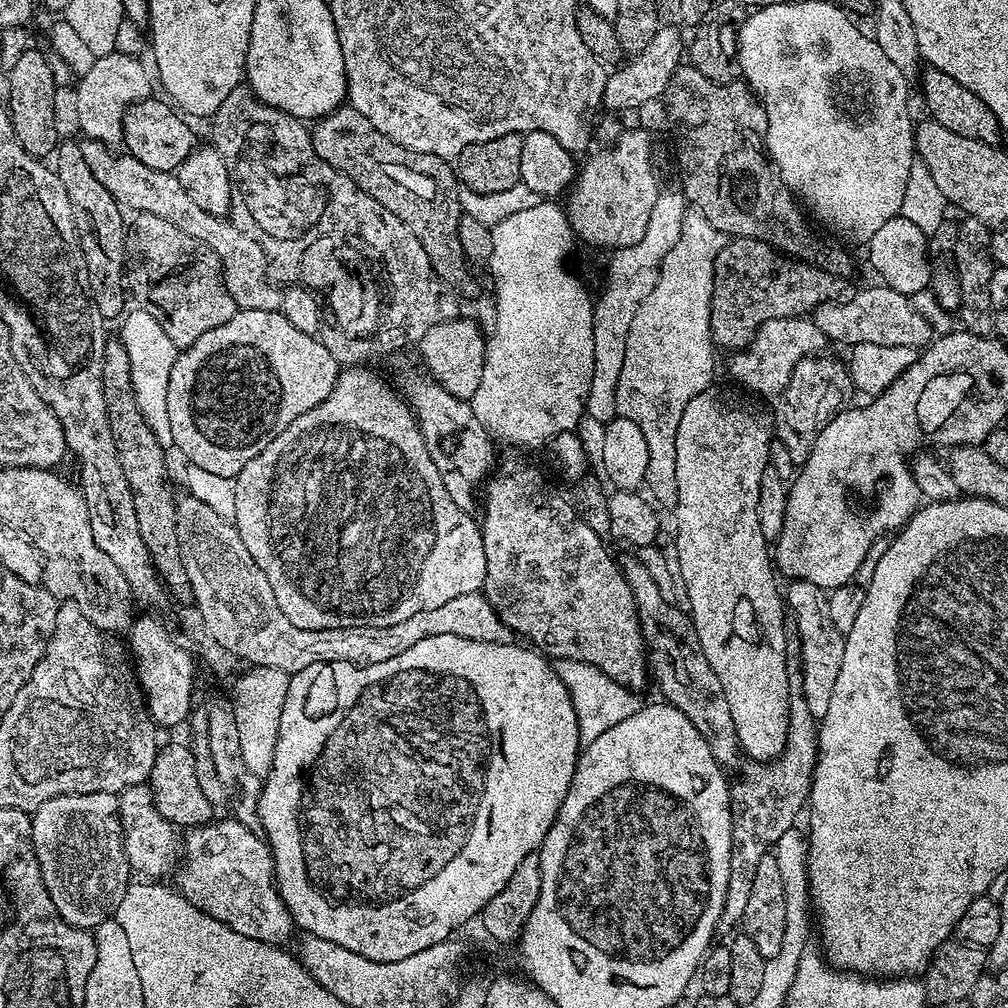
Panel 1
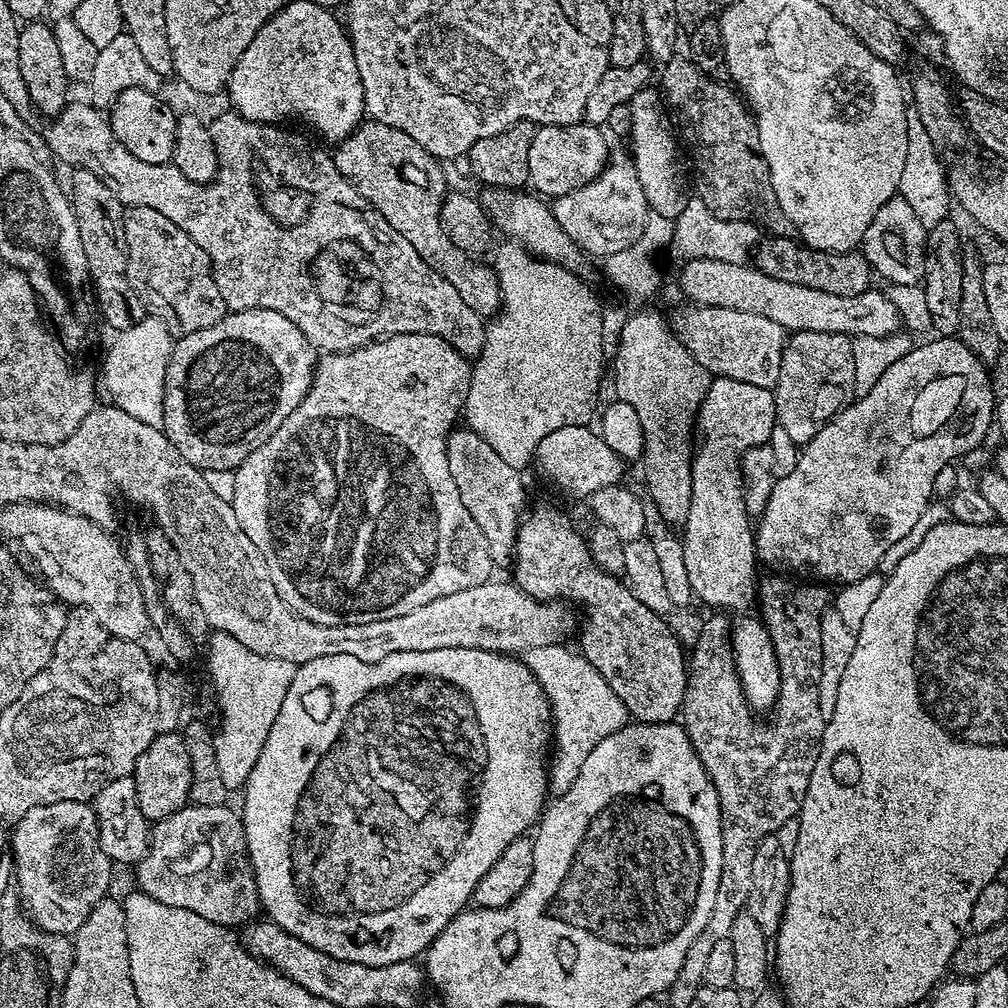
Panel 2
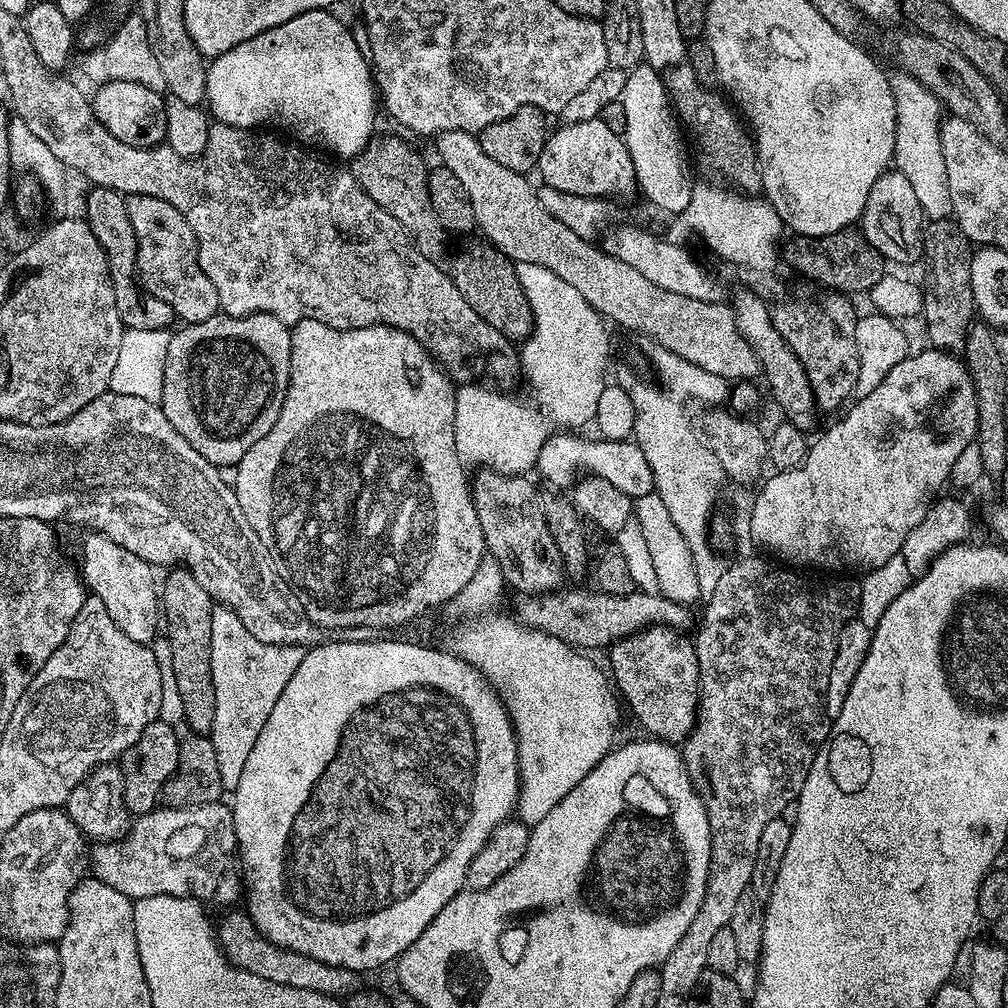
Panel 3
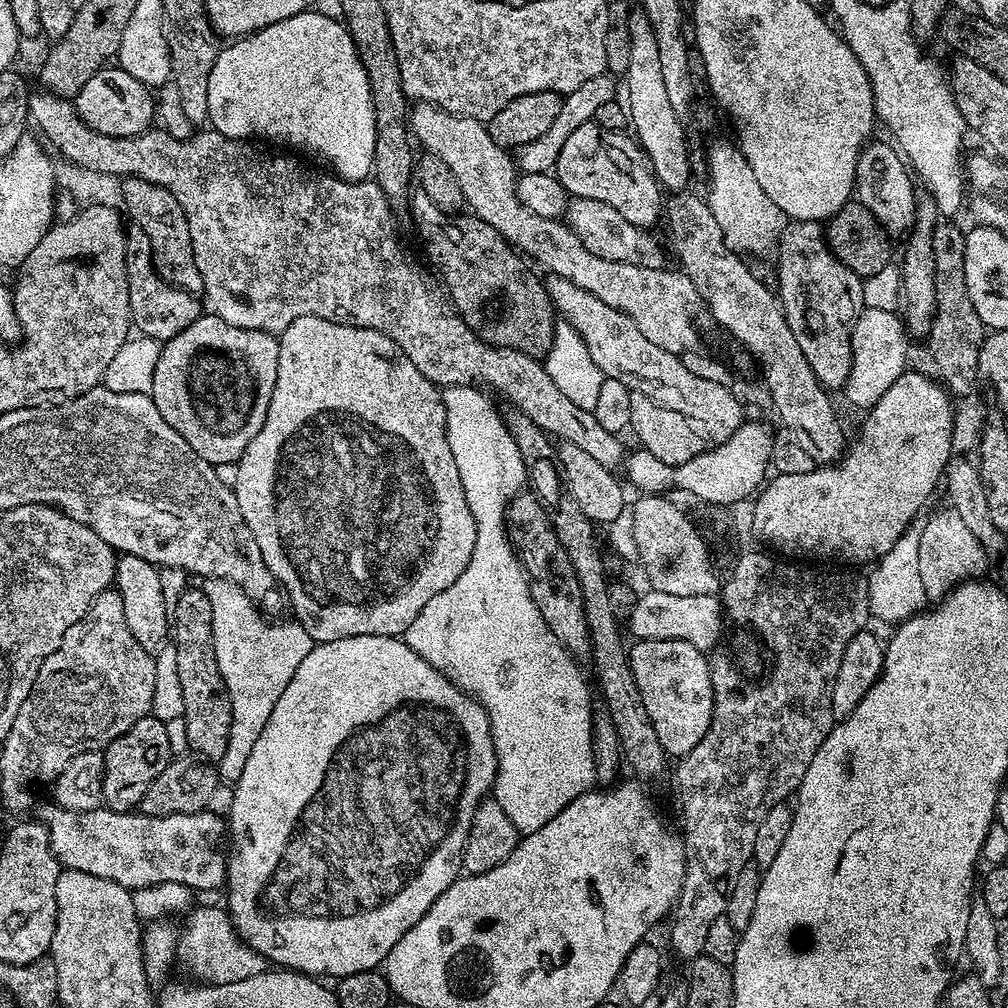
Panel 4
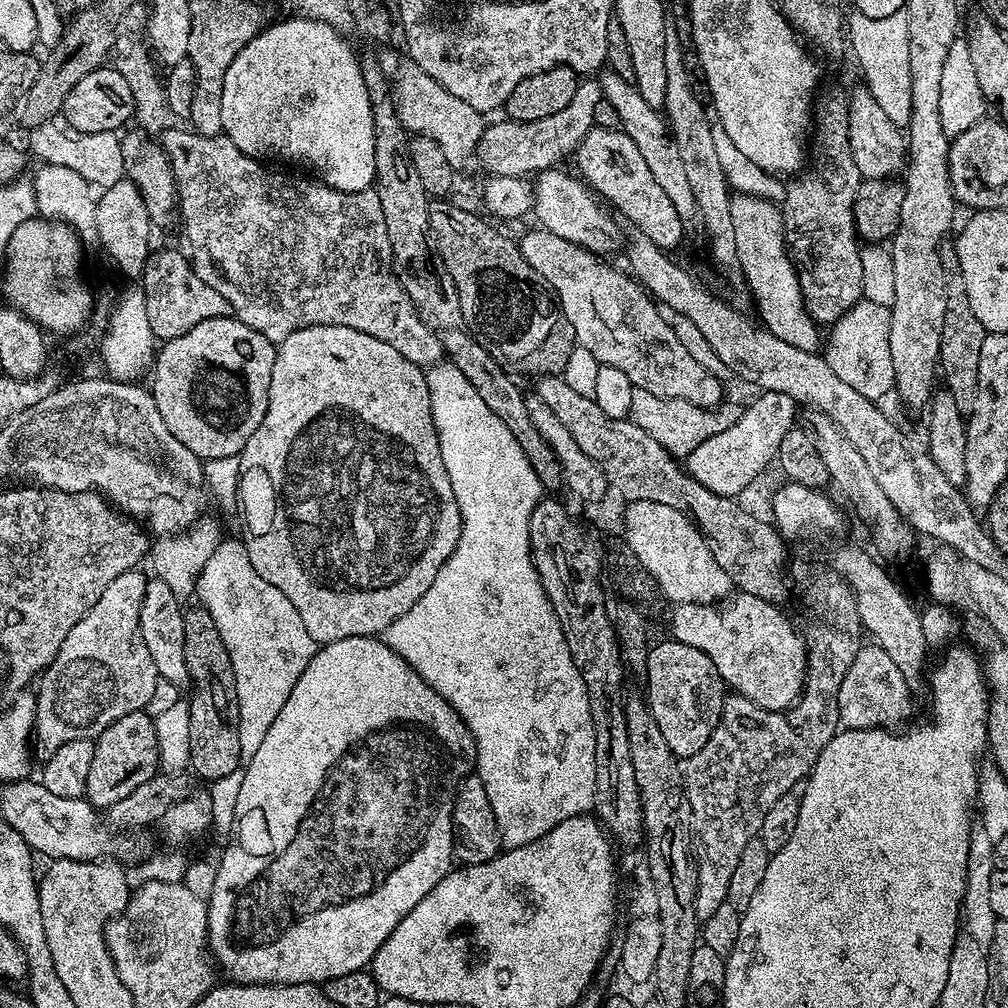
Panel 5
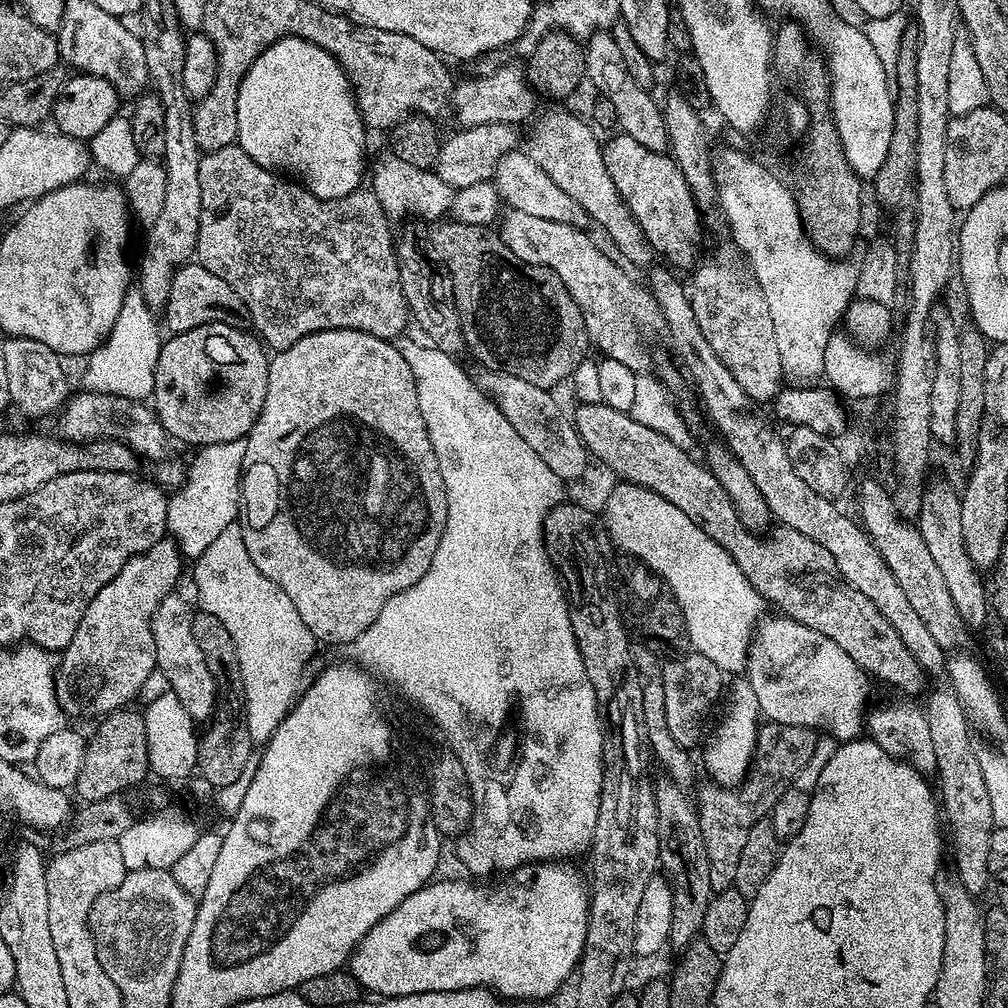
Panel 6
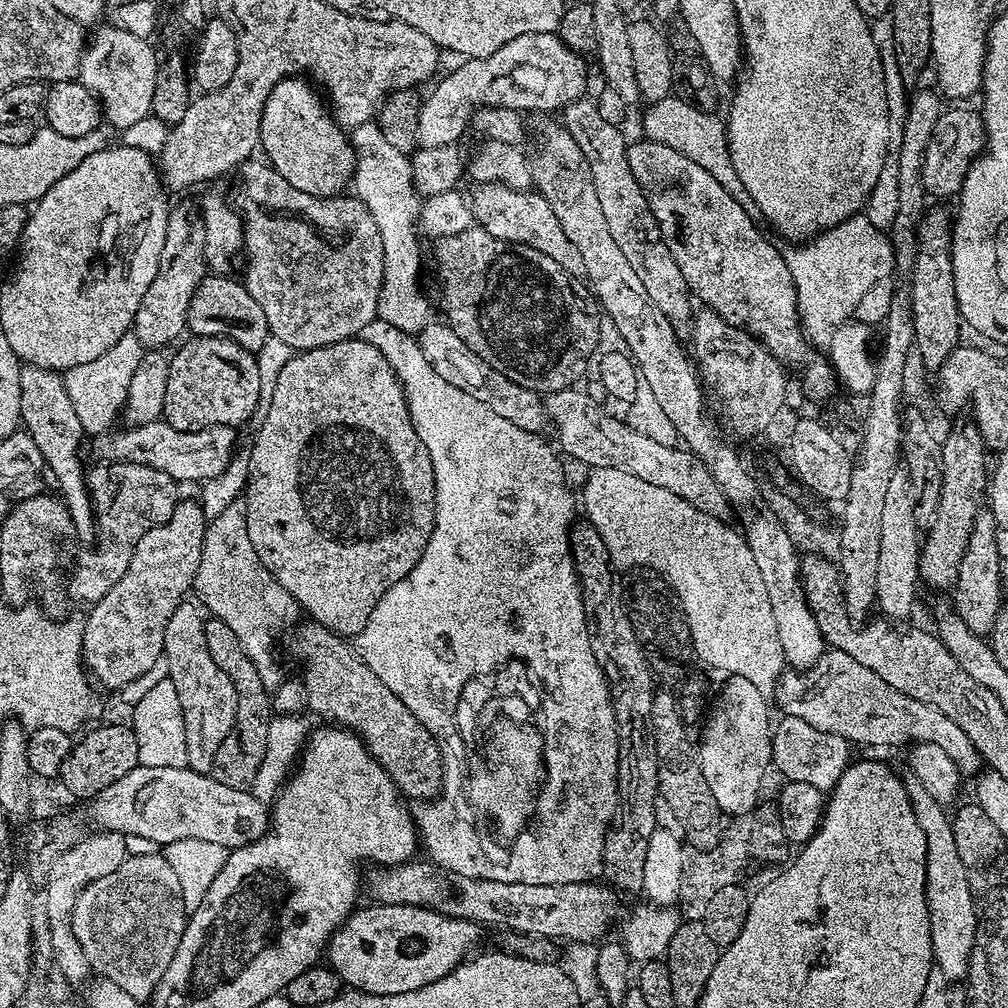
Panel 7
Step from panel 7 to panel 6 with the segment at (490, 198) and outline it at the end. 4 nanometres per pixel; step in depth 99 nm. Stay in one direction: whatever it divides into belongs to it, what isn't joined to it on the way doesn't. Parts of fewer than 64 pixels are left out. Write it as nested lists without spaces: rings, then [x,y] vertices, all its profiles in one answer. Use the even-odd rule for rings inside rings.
[[[515,210],[507,213],[508,221],[501,223],[498,235],[502,242],[522,262],[548,268],[570,290],[570,298],[578,306],[584,319],[589,341],[601,353],[601,357],[623,362],[637,374],[649,371],[652,356],[644,341],[644,328],[661,323],[656,300],[647,287],[635,284],[590,237],[583,227],[562,222],[550,222],[550,218],[534,218],[534,214],[522,214]]]

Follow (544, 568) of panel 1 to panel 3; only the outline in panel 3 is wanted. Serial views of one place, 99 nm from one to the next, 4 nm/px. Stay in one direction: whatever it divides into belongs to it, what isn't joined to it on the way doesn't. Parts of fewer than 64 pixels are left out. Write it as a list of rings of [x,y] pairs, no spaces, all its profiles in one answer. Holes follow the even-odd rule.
[[[653,624],[650,628],[642,628],[634,635],[616,641],[607,649],[606,655],[608,655],[607,667],[610,669],[611,683],[622,697],[627,711],[629,708],[633,718],[648,731],[645,733],[657,740],[665,740],[667,744],[683,745],[685,738],[692,733],[692,727],[696,725],[696,707],[700,701],[695,643],[689,637],[687,640],[684,634],[675,628]]]

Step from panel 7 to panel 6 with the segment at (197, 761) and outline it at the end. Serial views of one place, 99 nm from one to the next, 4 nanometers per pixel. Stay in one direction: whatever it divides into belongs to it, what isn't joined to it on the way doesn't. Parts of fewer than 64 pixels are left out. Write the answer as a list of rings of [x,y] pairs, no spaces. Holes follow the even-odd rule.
[[[173,594],[162,598],[158,610],[152,615],[152,633],[154,634],[154,650],[156,651],[156,666],[166,674],[169,691],[178,696],[186,713],[195,722],[208,722],[213,719],[212,711],[216,708],[216,684],[218,678],[210,674],[210,666],[206,666],[206,658],[194,639],[194,608],[191,603]]]

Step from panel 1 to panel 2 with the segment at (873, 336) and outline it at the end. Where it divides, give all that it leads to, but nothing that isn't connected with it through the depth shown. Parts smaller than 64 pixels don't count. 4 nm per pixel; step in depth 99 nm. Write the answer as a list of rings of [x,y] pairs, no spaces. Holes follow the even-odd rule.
[[[714,258],[686,260],[679,267],[680,288],[692,299],[689,301],[693,305],[762,314],[762,318],[778,322],[778,326],[789,333],[837,332],[855,338],[893,336],[902,328],[901,316],[884,290],[869,290],[853,296],[826,294],[826,290],[798,286],[798,282],[782,282],[778,278],[770,278],[770,274],[762,274],[759,268],[747,263],[731,264]]]

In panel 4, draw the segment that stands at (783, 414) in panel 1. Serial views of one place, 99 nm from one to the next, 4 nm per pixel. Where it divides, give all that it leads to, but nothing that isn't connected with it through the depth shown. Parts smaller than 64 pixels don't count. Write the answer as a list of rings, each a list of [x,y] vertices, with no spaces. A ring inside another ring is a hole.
[[[793,220],[784,229],[784,233],[780,236],[778,241],[778,253],[780,257],[776,260],[776,280],[780,283],[778,287],[778,299],[784,317],[786,318],[786,326],[790,326],[790,331],[794,334],[794,339],[798,341],[799,348],[802,349],[802,354],[806,354],[806,362],[810,362],[810,370],[814,370],[814,374],[820,379],[820,383],[829,390],[843,389],[844,384],[848,381],[850,374],[850,362],[852,361],[852,331],[858,322],[858,318],[864,313],[865,304],[863,302],[863,286],[865,277],[854,274],[854,270],[850,270],[850,266],[846,266],[839,258],[832,253],[828,246],[826,239],[826,232],[817,221],[814,220]]]

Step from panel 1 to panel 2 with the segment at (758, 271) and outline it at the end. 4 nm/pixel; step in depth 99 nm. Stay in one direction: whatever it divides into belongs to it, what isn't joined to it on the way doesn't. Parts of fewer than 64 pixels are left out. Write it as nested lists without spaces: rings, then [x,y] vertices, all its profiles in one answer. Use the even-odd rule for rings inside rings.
[[[765,235],[754,249],[754,264],[762,274],[770,274],[770,278],[778,278],[782,282],[798,282],[798,286],[810,286],[814,290],[826,290],[826,294],[839,296],[867,292],[871,285],[868,283],[874,280],[867,258],[859,251],[819,252],[791,235]]]

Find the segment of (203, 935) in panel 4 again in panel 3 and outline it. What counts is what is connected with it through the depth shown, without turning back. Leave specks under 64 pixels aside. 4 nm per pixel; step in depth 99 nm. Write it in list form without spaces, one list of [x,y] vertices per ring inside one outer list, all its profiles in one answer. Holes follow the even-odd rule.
[[[244,910],[230,913],[221,922],[220,928],[218,924],[218,944],[235,968],[258,974],[258,978],[266,978],[266,982],[278,982],[278,986],[294,986],[300,990],[314,990],[318,994],[347,998],[362,984],[361,973],[318,962],[306,954],[285,950],[282,946],[270,942],[260,933],[258,926],[254,926],[254,922]]]

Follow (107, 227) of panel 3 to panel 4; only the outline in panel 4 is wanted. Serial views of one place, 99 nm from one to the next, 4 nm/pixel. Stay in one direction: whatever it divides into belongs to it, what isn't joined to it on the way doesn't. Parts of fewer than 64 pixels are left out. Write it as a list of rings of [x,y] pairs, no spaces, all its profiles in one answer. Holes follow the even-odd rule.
[[[132,226],[126,232],[126,270],[130,286],[130,314],[135,331],[141,336],[161,342],[174,338],[174,334],[182,334],[190,322],[194,322],[202,314],[200,304],[193,293],[174,287],[163,280],[152,259],[150,242],[142,234],[142,230]]]

